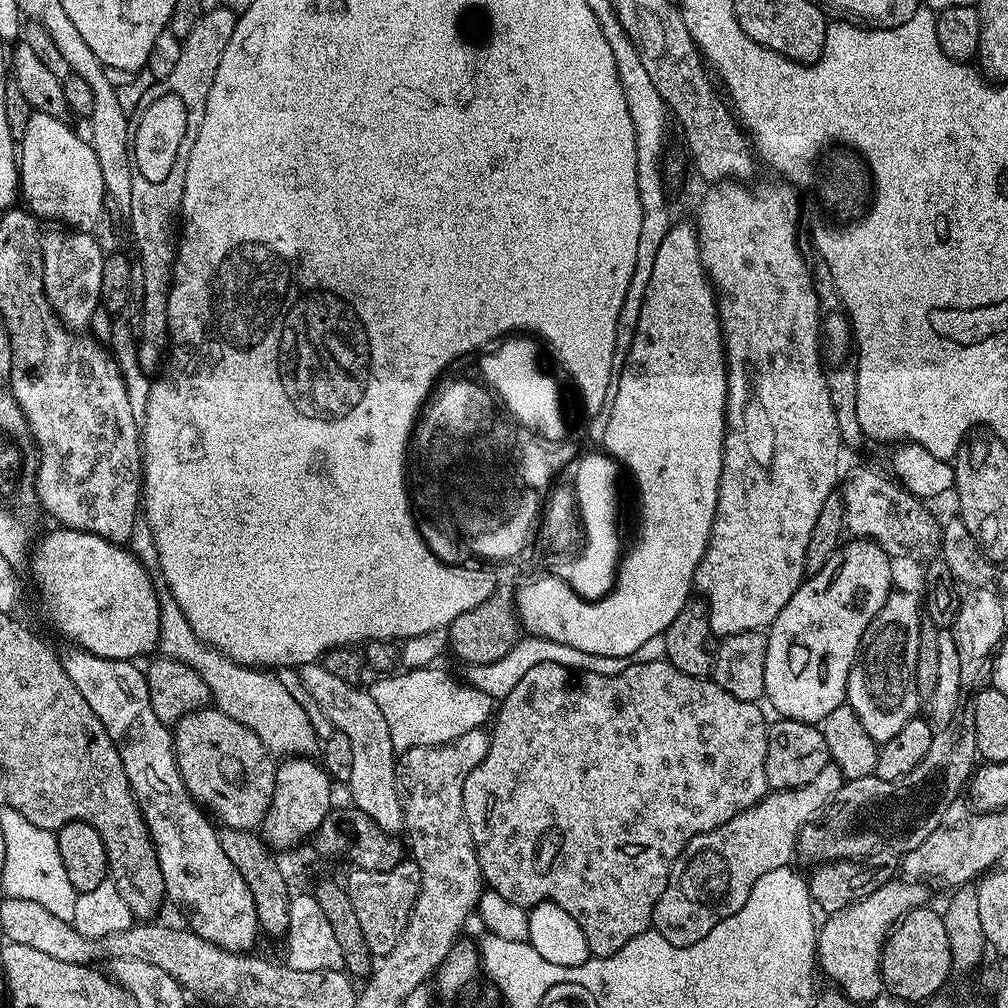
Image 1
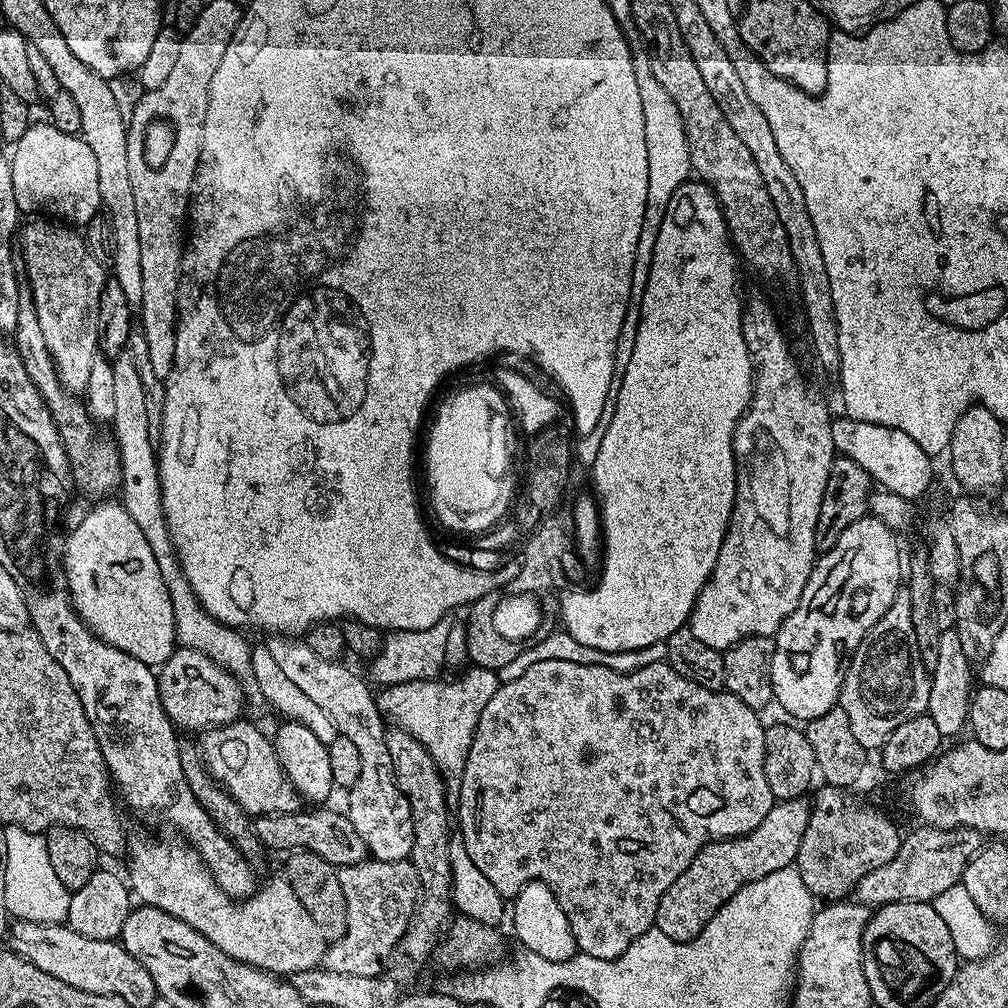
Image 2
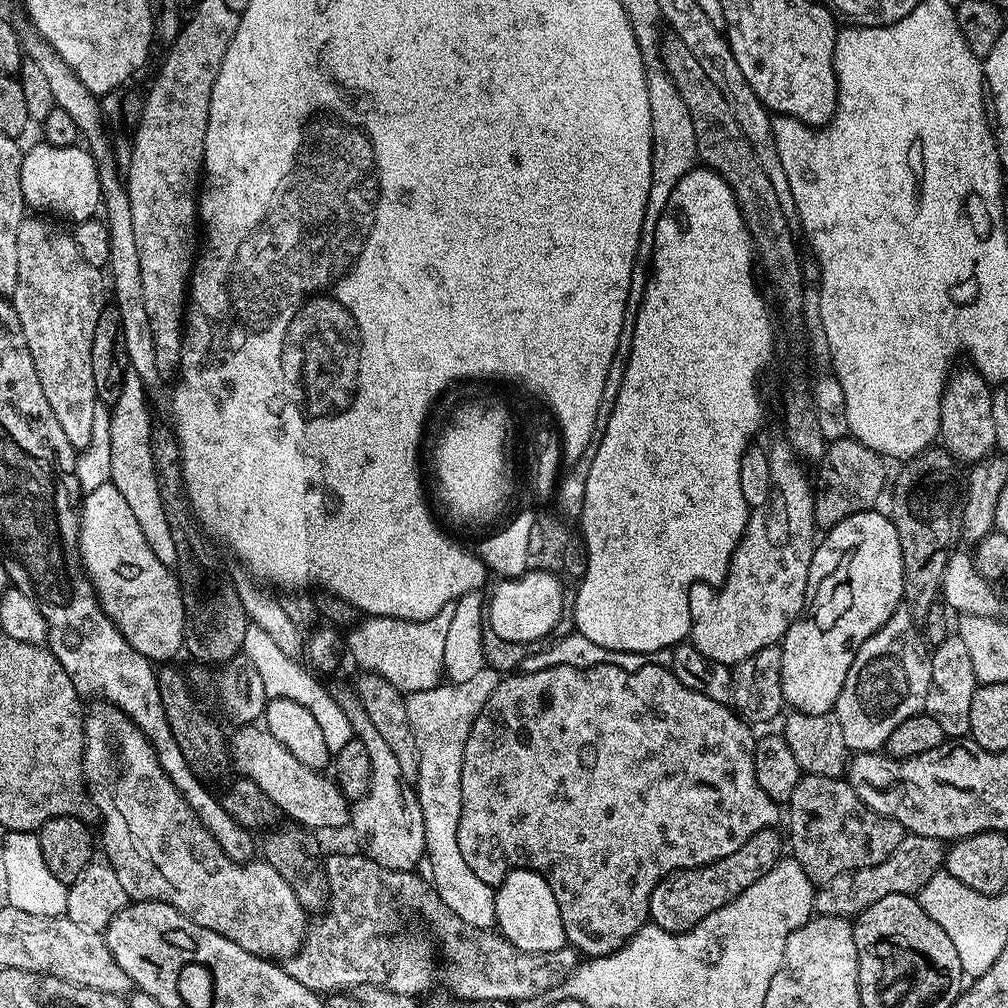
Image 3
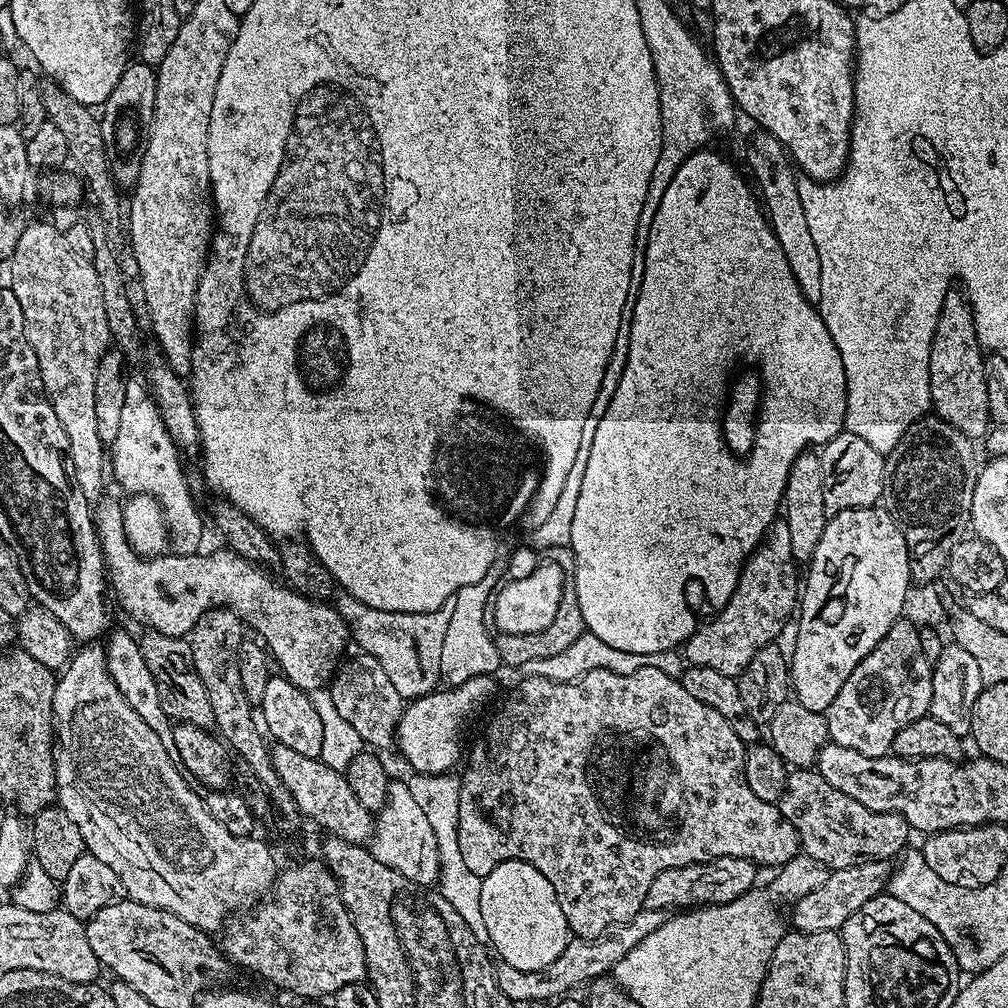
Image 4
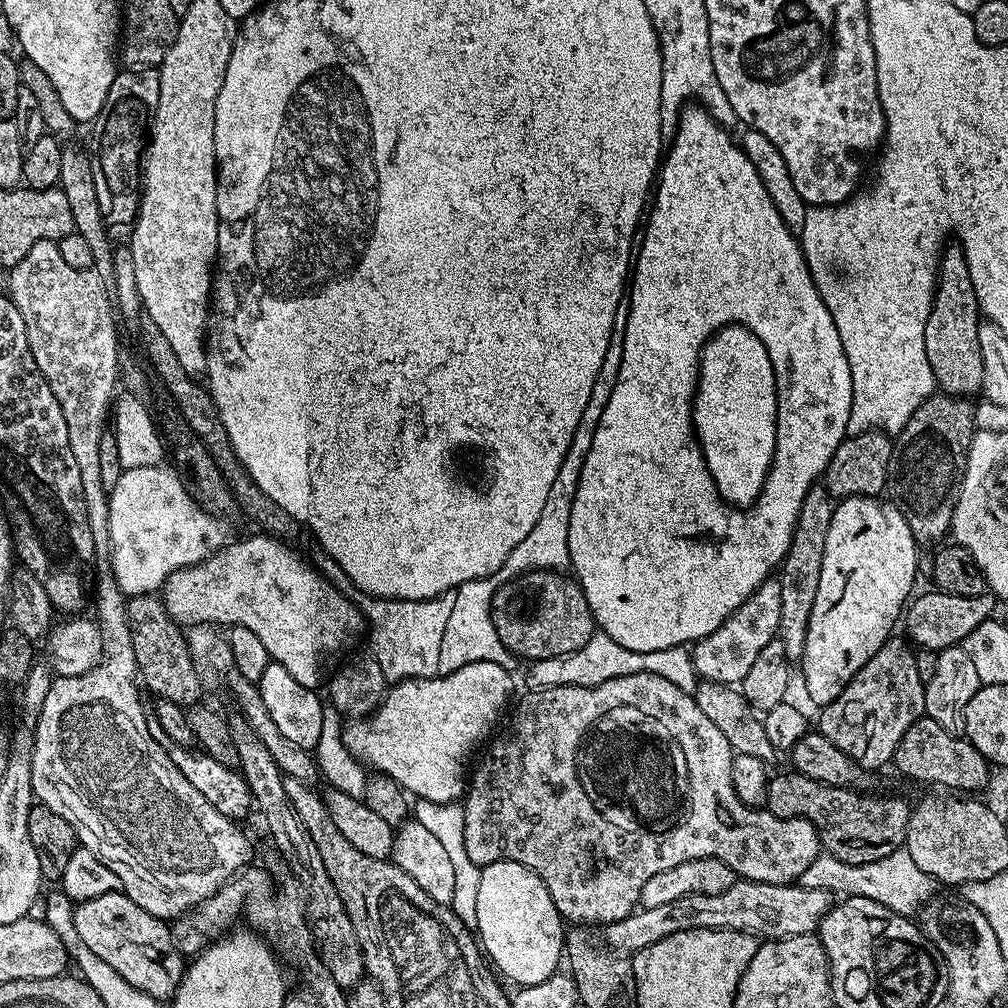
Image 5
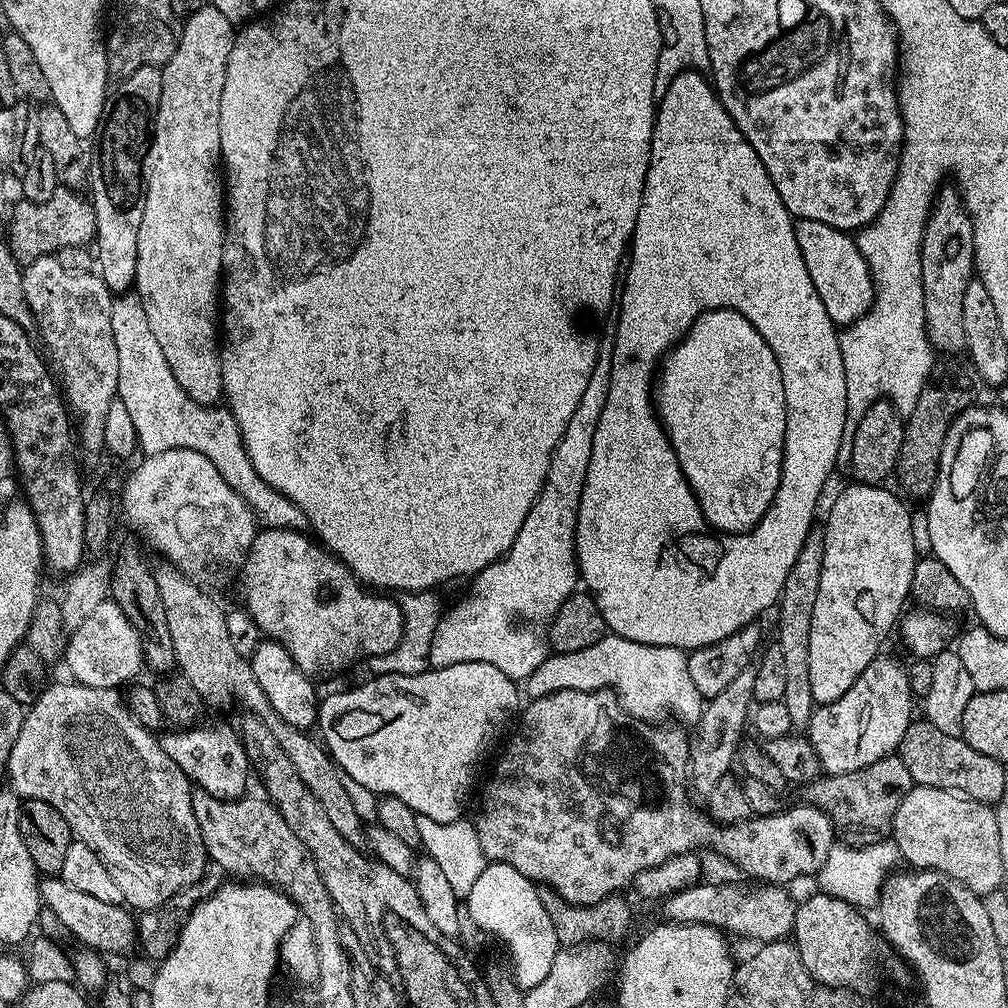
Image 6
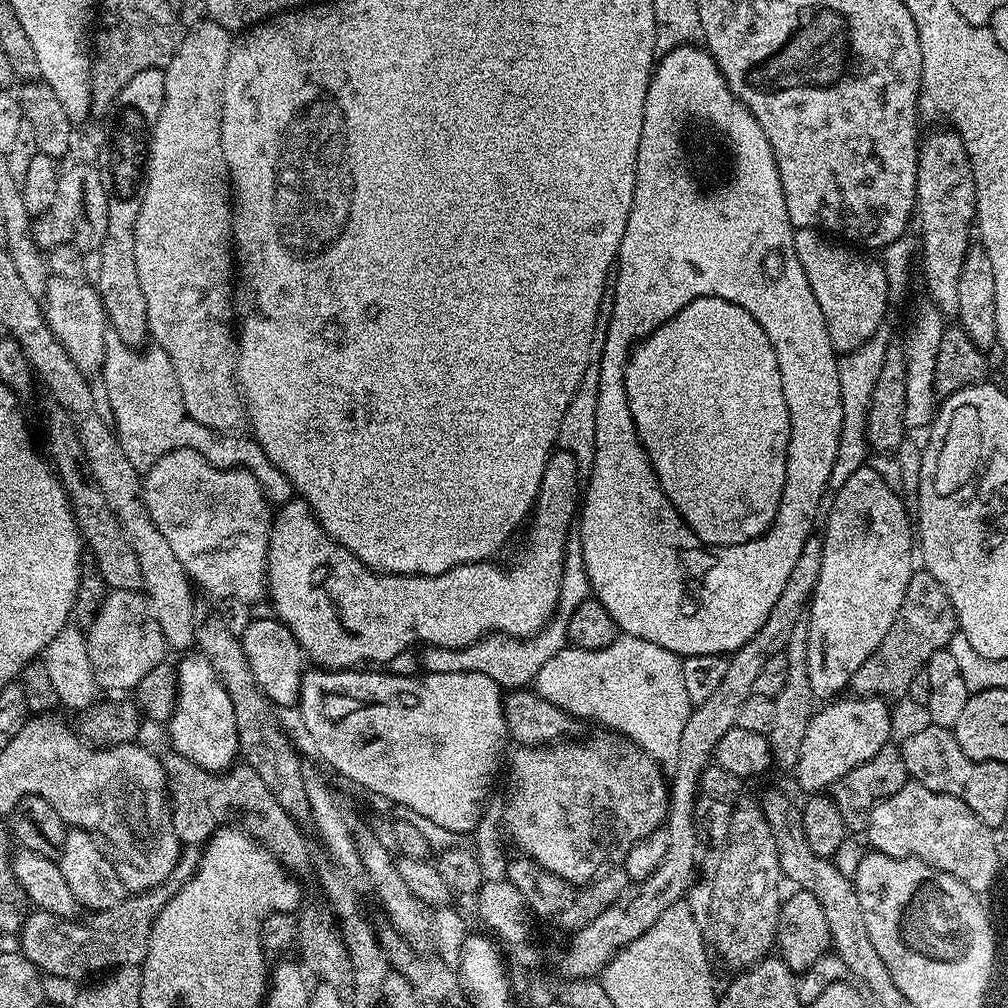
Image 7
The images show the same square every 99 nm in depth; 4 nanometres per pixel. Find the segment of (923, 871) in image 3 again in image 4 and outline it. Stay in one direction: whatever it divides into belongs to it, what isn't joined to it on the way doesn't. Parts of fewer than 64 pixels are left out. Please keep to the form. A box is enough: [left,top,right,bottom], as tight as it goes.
[790,861,890,934]

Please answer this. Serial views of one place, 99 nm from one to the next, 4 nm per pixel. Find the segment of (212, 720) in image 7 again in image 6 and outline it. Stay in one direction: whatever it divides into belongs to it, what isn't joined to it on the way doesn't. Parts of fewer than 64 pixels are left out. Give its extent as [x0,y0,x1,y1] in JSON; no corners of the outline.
[159,724,250,800]

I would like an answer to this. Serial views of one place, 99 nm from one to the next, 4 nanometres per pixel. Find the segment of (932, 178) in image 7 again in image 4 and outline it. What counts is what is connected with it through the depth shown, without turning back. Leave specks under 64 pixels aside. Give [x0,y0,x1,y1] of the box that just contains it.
[930,290,990,438]

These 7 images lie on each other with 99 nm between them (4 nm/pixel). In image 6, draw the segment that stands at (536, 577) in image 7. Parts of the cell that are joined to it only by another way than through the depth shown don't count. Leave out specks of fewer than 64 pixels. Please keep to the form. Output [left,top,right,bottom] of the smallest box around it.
[238,528,403,678]

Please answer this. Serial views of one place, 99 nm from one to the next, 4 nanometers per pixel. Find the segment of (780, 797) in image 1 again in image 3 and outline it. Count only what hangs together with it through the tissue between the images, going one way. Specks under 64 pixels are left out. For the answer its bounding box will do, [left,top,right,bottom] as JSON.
[648,828,782,932]

